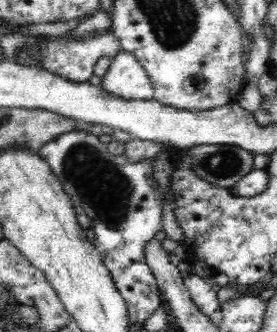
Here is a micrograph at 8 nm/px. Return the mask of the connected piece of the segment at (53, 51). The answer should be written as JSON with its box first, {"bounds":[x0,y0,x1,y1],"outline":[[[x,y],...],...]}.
{"bounds":[38,28,121,83],"outline":[[[114,28],[110,30],[93,30],[82,33],[82,36],[66,36],[70,40],[50,40],[42,44],[42,52],[38,58],[42,58],[42,70],[50,71],[50,74],[58,75],[59,78],[75,83],[86,83],[93,75],[95,62],[101,56],[108,56],[110,59],[121,50],[120,39],[116,37]]]}

